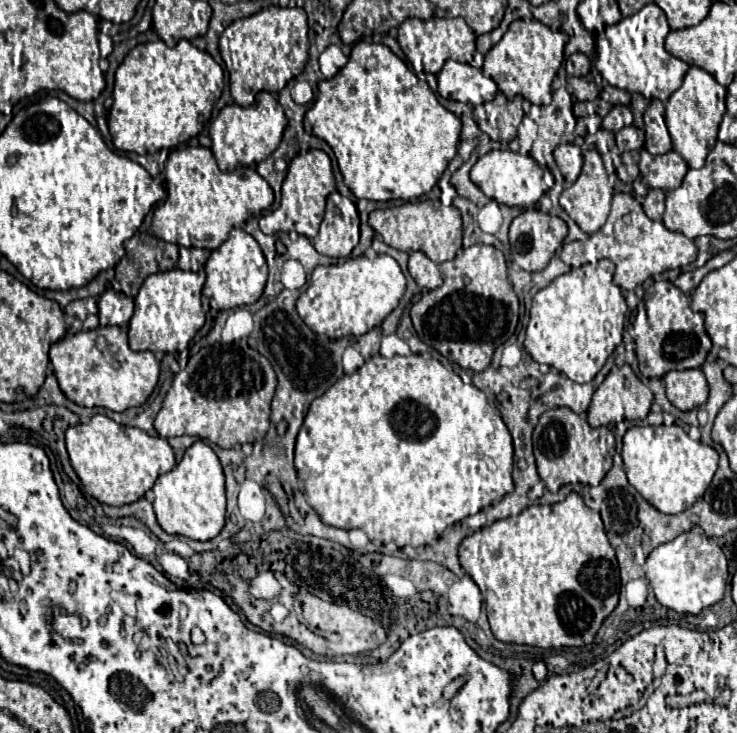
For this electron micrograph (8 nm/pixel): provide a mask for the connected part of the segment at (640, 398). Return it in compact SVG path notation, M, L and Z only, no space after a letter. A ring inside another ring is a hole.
M622 366L614 372L610 372L604 382L598 386L598 390L592 396L592 404L588 408L588 424L592 428L598 426L610 426L623 420L646 420L650 406L652 406L652 390L644 386L630 366Z

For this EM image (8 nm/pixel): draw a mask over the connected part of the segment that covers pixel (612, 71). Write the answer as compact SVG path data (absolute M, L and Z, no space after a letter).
M656 4L644 6L634 16L622 18L620 24L606 26L606 30L596 40L597 58L594 66L608 80L610 86L616 86L626 92L638 92L646 100L662 100L666 102L672 92L682 86L688 64L674 58L666 52L664 40L670 28L664 12Z

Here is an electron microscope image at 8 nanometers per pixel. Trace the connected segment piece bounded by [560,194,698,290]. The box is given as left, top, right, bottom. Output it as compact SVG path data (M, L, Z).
M616 194L612 198L612 210L606 224L584 242L565 243L560 258L569 265L568 272L604 258L612 260L616 264L614 282L624 290L634 290L654 274L692 264L696 260L696 252L696 244L690 238L680 232L668 230L662 222L650 220L632 194Z

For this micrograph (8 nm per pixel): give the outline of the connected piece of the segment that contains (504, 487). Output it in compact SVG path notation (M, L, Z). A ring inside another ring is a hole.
M380 354L372 356L354 374L342 376L332 388L328 388L328 392L324 392L320 398L316 398L310 404L310 410L308 410L304 424L302 424L298 438L296 438L294 465L304 480L308 504L318 512L318 516L324 524L344 528L344 530L360 528L368 534L368 538L372 542L374 540L382 542L382 544L394 542L398 548L402 548L406 544L412 548L426 546L426 544L434 542L446 528L454 526L456 522L460 522L466 516L480 512L482 508L490 506L492 502L502 500L506 494L510 494L514 490L514 482L512 482L512 468L514 468L512 438L508 434L506 424L500 418L498 408L492 406L488 402L488 398L484 396L484 392L478 390L474 384L464 384L462 378L454 370L444 368L434 358L424 360L420 354L392 356L392 358L384 358Z

